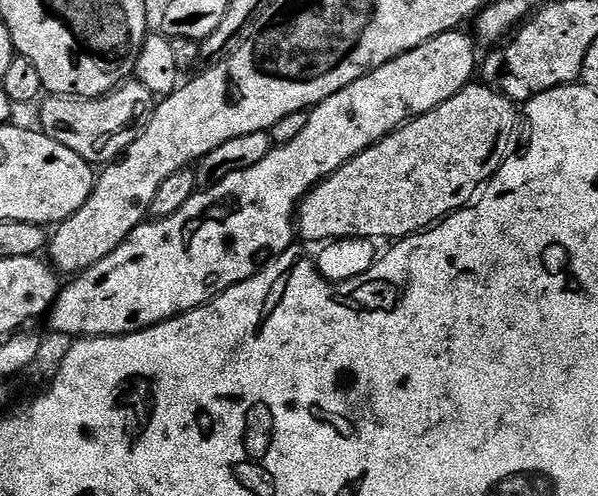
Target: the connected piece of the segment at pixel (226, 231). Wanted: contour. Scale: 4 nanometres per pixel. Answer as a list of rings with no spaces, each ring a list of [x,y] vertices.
[[[450,30],[447,34],[438,34],[432,40],[428,40],[424,44],[420,44],[416,48],[388,60],[388,64],[370,70],[364,76],[360,76],[360,80],[350,82],[348,88],[340,88],[340,92],[328,96],[328,100],[324,100],[319,106],[313,107],[308,113],[308,124],[304,124],[304,128],[300,128],[300,132],[296,136],[292,136],[292,140],[271,148],[268,156],[264,156],[264,160],[260,160],[260,164],[252,164],[244,170],[234,170],[224,180],[207,185],[203,189],[206,190],[203,194],[202,191],[194,193],[188,200],[188,204],[184,204],[184,208],[180,208],[172,216],[143,221],[142,225],[137,226],[111,254],[104,256],[104,260],[100,260],[96,265],[77,275],[73,280],[67,281],[70,283],[67,286],[65,283],[59,289],[58,297],[54,299],[54,305],[48,311],[51,328],[58,334],[74,334],[70,336],[85,336],[88,338],[101,338],[103,334],[131,334],[137,330],[147,330],[150,326],[159,326],[159,324],[167,322],[170,318],[176,318],[180,314],[186,314],[189,310],[195,310],[197,306],[206,305],[210,299],[218,297],[228,288],[232,288],[258,273],[259,270],[265,267],[267,262],[277,258],[278,255],[295,245],[296,211],[307,192],[314,189],[319,182],[324,181],[328,176],[335,174],[341,166],[348,164],[348,160],[352,160],[360,152],[364,152],[369,146],[376,144],[381,138],[387,138],[398,127],[406,125],[410,119],[432,112],[440,104],[452,100],[452,96],[456,96],[456,92],[460,92],[465,86],[471,85],[473,78],[470,77],[473,74],[475,77],[480,58],[479,55],[474,55],[475,39],[471,35],[470,39],[468,35],[462,33],[458,30]]]

